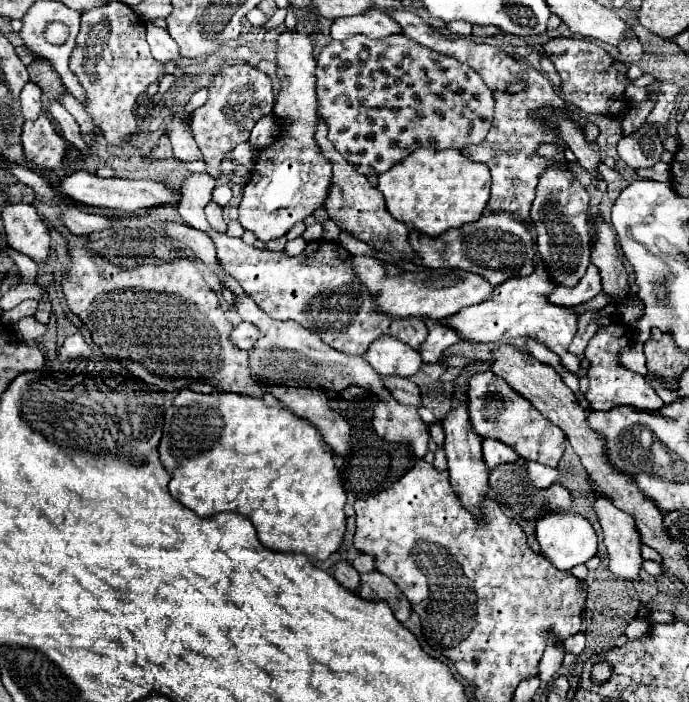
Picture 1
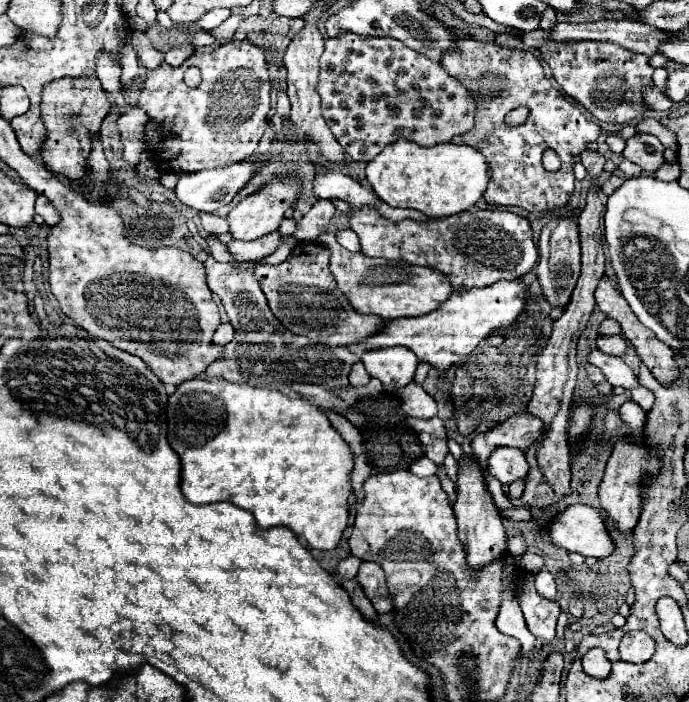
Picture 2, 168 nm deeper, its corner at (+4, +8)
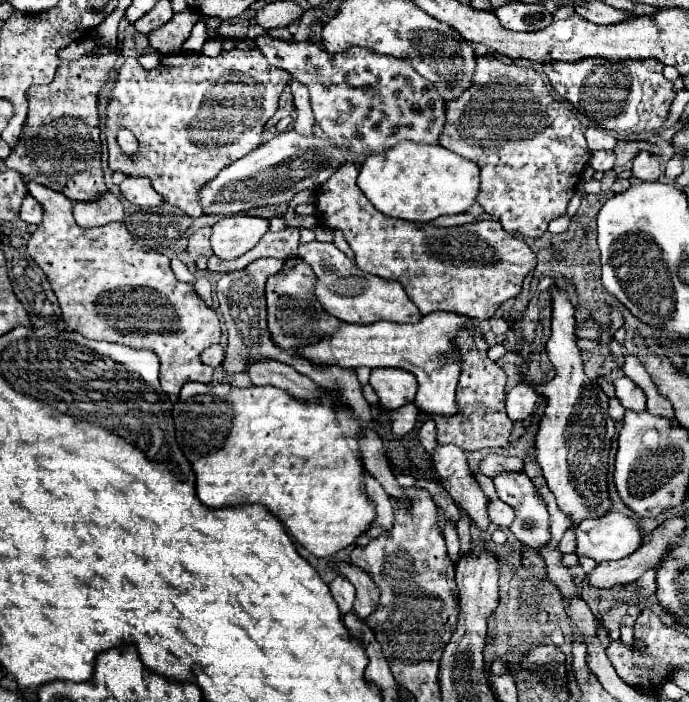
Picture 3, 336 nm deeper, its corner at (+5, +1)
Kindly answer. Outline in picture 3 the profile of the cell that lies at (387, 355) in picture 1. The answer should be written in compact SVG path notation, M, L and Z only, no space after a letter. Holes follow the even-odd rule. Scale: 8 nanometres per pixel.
M393 367L373 369L369 385L375 389L381 405L389 409L397 409L405 403L411 403L417 393L415 375Z

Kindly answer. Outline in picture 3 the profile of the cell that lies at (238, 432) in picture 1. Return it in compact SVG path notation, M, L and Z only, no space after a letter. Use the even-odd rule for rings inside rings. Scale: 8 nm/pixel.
M189 381L183 385L179 401L173 407L173 421L177 443L195 473L197 497L207 507L219 509L263 503L315 557L331 557L343 547L353 545L359 533L367 531L375 519L375 509L365 495L361 453L355 431L351 431L359 429L359 423L349 413L335 415L325 405L315 407L295 401L275 387L237 389L227 383L211 385Z

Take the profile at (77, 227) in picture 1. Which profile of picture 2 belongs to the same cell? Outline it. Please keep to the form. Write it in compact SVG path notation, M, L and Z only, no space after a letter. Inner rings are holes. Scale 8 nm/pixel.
M42 194L36 198L36 214L40 214L48 226L54 226L54 222L60 220L56 214L56 208Z

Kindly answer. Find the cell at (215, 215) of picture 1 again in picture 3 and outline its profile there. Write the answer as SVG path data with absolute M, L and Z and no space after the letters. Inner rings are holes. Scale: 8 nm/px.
M203 227L203 229L197 229L191 239L189 239L189 255L191 257L199 257L199 255L205 255L205 257L211 257L213 251L211 251L211 227Z

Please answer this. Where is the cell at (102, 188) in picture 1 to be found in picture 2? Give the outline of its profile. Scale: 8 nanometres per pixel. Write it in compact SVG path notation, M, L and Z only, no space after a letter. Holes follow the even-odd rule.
M238 162L220 168L208 168L194 174L182 174L174 190L176 198L196 210L214 212L232 202L232 198L258 172L252 162Z

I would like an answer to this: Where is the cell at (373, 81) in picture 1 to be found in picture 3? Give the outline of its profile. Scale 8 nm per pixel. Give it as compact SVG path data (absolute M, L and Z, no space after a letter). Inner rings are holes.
M269 35L257 37L255 43L271 65L285 69L293 79L307 85L315 121L323 129L325 137L335 141L335 145L357 155L367 155L385 153L399 141L439 143L445 125L445 101L425 77L411 69L409 61L403 61L399 57L383 57L379 53L371 53L371 49L349 49L341 55L329 55L313 41L281 41Z

